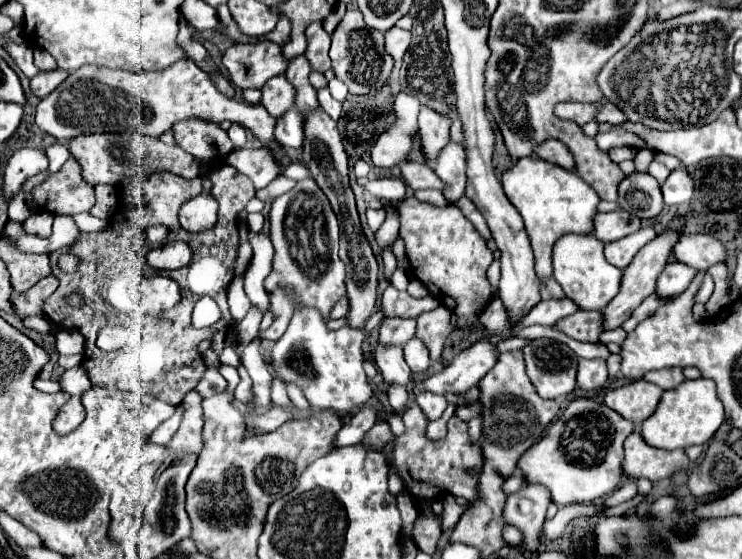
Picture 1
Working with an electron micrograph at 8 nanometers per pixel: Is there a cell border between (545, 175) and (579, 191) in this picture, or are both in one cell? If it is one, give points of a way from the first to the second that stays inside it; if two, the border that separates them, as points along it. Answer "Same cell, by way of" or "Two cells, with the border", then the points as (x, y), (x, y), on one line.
Same cell, by way of (559, 193)

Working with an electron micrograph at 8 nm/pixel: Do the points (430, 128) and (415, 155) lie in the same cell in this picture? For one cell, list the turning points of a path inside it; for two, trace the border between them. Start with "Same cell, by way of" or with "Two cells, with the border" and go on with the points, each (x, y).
Two cells, with the border (418, 131), (420, 131), (420, 141), (422, 141), (422, 149), (424, 152), (424, 157), (427, 157), (428, 165)

